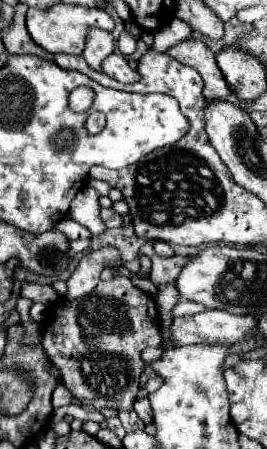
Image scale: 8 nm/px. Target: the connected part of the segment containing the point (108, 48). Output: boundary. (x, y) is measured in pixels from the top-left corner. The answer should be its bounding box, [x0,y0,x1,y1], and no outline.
[84,29,114,71]

